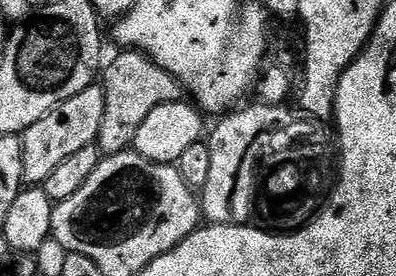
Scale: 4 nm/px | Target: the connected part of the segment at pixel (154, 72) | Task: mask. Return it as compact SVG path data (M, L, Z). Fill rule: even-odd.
M122 49L121 54L113 58L109 67L103 70L105 87L105 107L103 108L103 124L99 124L99 136L96 147L102 155L124 154L132 147L135 132L139 132L143 120L168 102L180 102L183 98L183 87L177 79L171 77L166 70L159 68L140 50Z

